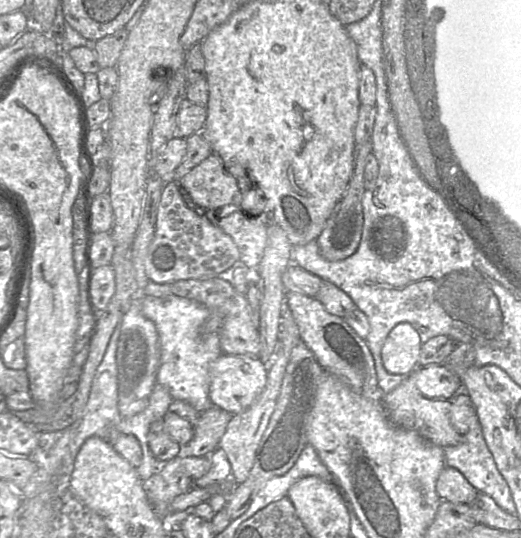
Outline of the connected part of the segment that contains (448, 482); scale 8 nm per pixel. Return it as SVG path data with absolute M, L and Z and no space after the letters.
M445 466L436 482L436 492L442 500L470 504L479 491L455 468Z

